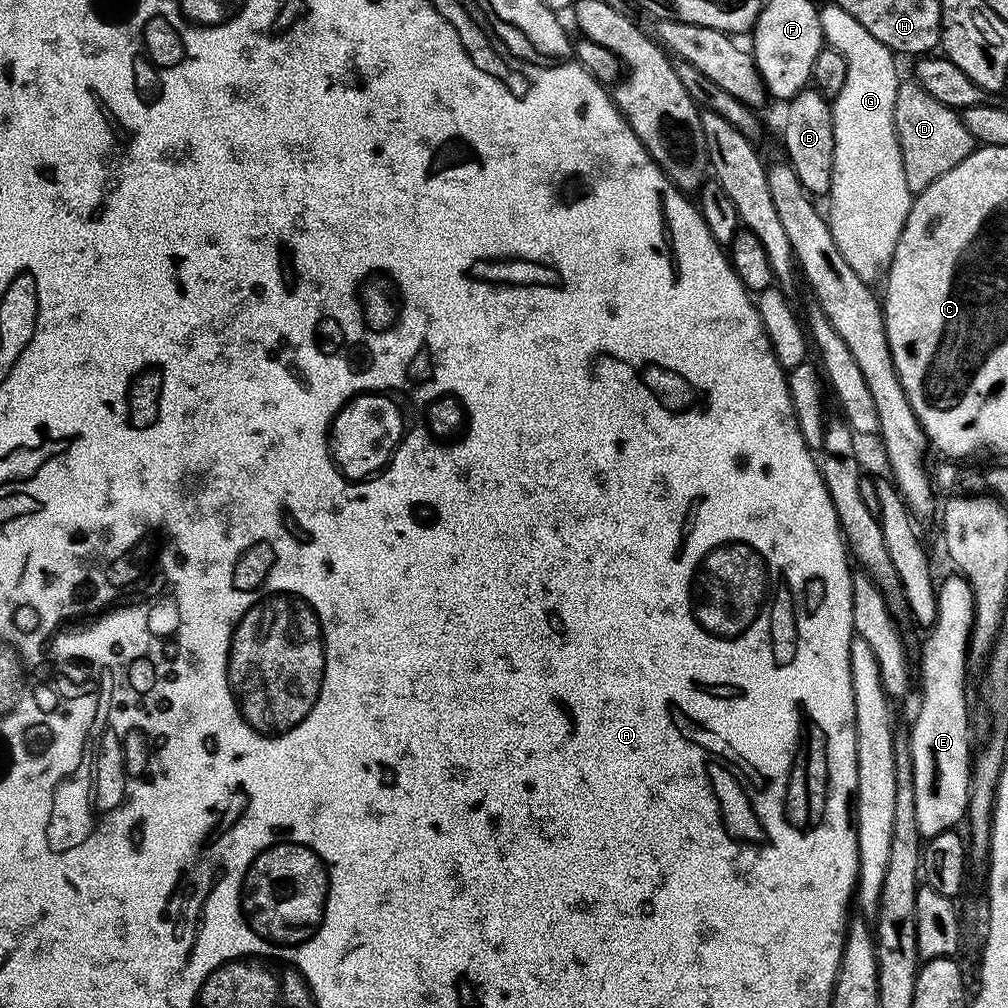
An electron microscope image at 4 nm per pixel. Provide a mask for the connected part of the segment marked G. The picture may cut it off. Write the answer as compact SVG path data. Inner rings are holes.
M828 2L828 4L821 3L819 9L824 43L834 51L840 52L846 64L846 78L842 84L841 92L831 101L832 121L834 122L834 170L832 171L830 201L832 200L833 206L836 207L832 212L832 216L830 212L832 237L838 246L838 250L842 250L842 258L846 258L846 262L850 262L850 266L854 266L858 278L875 282L876 279L878 279L877 281L881 279L882 273L887 269L888 265L892 263L892 255L896 249L896 243L902 234L902 230L906 226L906 218L910 214L912 201L914 199L914 194L910 190L910 186L906 186L906 170L902 166L900 143L896 141L896 127L894 126L894 102L896 101L896 95L902 83L902 77L896 73L897 57L885 44L878 42L878 38L874 38L874 34L870 34L870 30L866 30L866 26L862 26L862 22L856 21L854 14L846 14L846 10L842 10L842 6L838 6L834 2Z

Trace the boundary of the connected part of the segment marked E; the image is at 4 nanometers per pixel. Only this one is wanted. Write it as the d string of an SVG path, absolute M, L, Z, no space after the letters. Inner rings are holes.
M951 574L939 581L936 589L937 616L927 629L928 637L920 648L920 668L918 664L918 688L920 684L920 709L916 712L916 721L912 724L908 745L912 751L914 770L914 815L918 818L918 830L921 837L951 832L956 823L968 815L968 784L972 781L974 767L974 748L972 752L972 732L968 729L968 643L974 622L974 594L959 574Z

